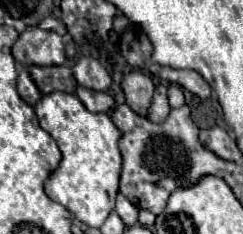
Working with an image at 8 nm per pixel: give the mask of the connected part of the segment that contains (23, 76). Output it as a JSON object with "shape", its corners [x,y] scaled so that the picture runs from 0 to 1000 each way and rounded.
{"shape":[[[95,295],[95,303],[78,312],[70,389],[78,389],[86,423],[95,423],[103,440],[119,440],[119,449],[144,449],[144,440],[169,423],[169,389],[160,389],[152,363],[136,355],[136,338],[128,338],[128,321],[119,321],[111,295]]]}

